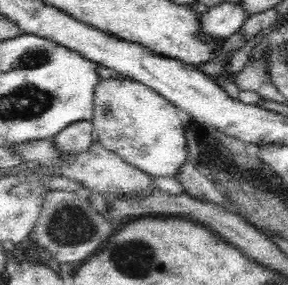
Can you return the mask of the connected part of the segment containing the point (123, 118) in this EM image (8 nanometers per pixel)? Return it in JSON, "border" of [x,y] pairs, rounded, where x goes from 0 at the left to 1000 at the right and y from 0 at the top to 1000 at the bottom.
{"border":[[[427,270],[337,291],[323,361],[316,421],[351,509],[514,614],[590,625],[618,614],[646,568],[642,407],[583,347],[500,291]]]}

